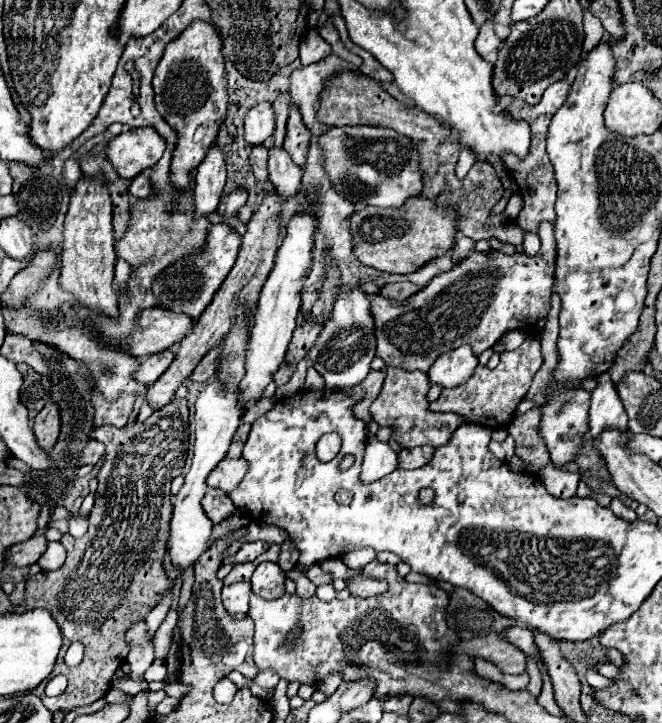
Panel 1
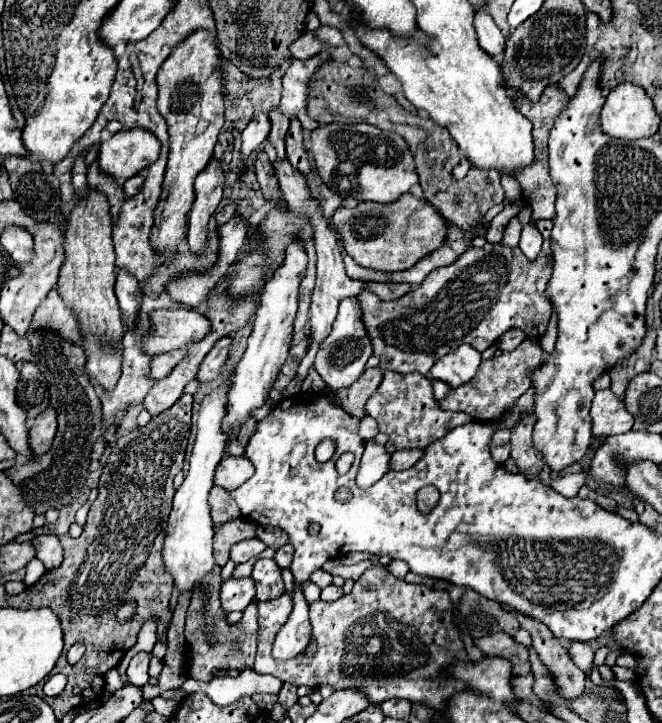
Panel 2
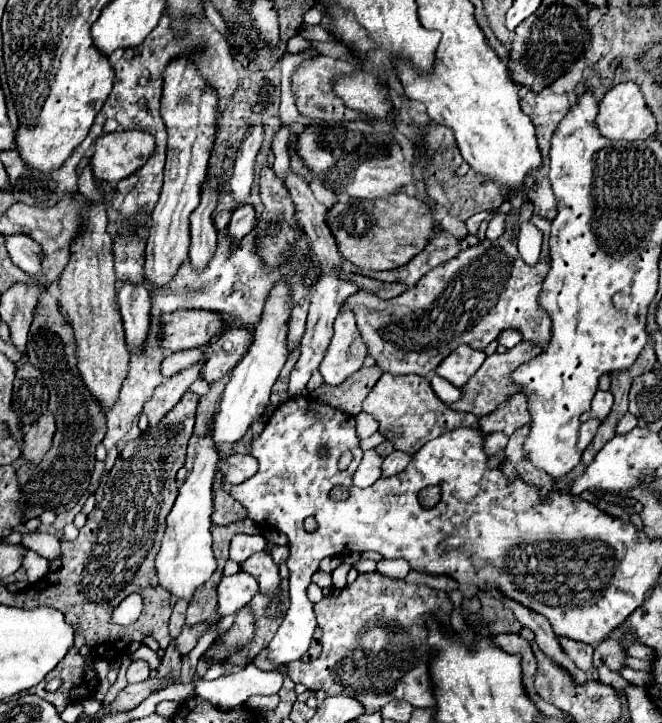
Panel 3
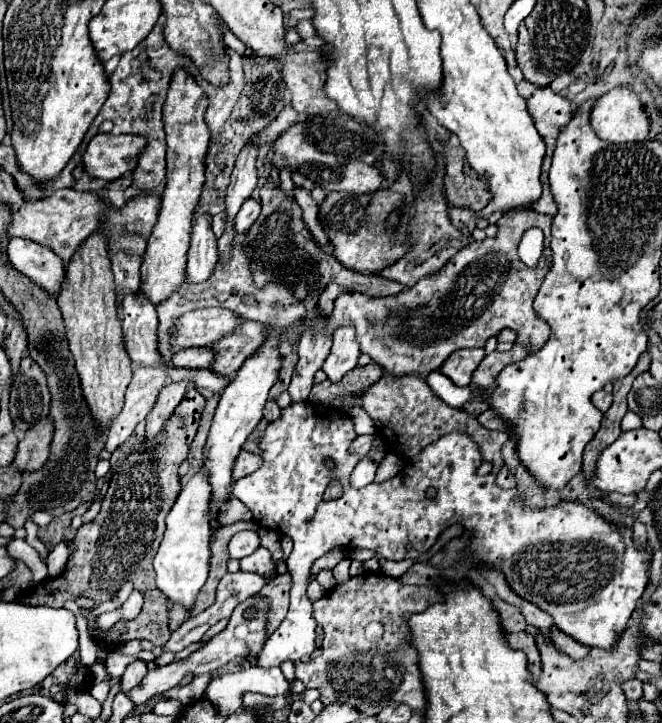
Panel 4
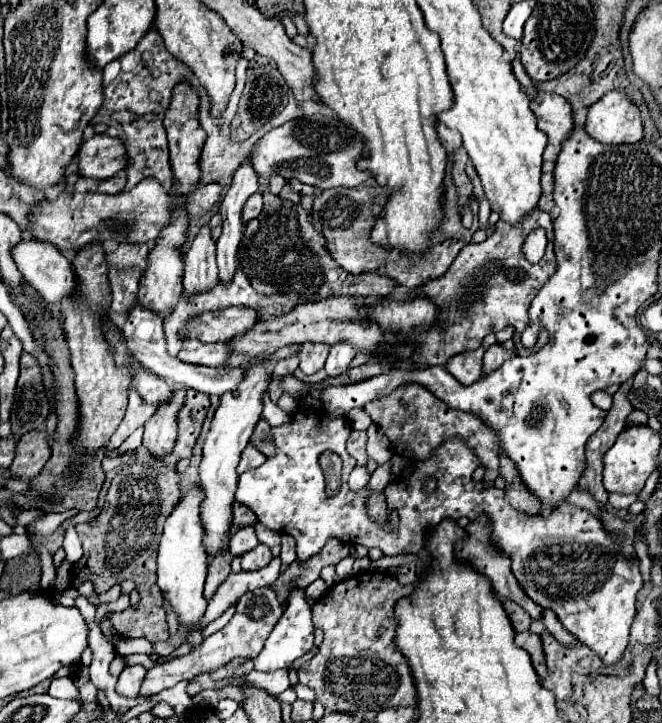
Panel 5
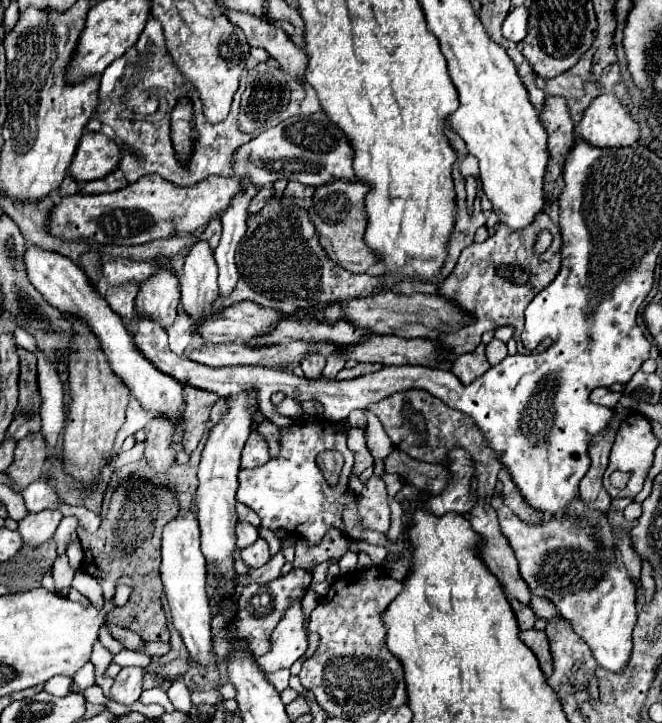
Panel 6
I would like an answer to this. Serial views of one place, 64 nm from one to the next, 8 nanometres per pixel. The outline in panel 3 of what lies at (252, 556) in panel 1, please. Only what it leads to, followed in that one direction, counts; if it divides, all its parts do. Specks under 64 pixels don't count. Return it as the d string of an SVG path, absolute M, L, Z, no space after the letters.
M238 534L238 538L230 542L230 560L234 562L248 560L254 552L260 552L260 542L266 542L260 534L254 534L254 536Z

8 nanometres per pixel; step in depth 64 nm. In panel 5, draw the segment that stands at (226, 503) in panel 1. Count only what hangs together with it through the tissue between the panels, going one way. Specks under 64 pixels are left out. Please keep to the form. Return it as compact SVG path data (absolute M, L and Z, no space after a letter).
M236 502L232 504L232 524L240 524L240 526L254 526L258 520L252 514L252 510L248 510L244 504Z

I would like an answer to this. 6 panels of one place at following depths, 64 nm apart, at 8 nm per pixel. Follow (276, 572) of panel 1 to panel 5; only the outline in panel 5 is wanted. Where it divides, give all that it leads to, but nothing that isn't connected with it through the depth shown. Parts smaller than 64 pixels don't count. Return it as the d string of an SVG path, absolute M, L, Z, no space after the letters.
M258 544L256 550L250 550L248 554L242 556L242 570L260 570L264 566L268 566L272 560L272 554L268 550L268 546Z

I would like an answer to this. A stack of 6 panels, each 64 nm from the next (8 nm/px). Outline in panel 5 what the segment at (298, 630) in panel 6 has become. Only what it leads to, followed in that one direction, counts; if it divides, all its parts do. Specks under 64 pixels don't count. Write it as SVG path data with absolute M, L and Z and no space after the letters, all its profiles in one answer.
M294 588L290 594L290 604L288 610L282 614L282 618L278 620L278 624L274 626L272 634L268 636L264 650L258 654L258 658L254 660L256 670L262 672L270 672L270 670L278 670L278 668L286 668L290 662L294 662L296 658L304 656L306 652L312 650L314 646L314 624L312 624L312 612L310 612L310 604L304 596L304 590Z

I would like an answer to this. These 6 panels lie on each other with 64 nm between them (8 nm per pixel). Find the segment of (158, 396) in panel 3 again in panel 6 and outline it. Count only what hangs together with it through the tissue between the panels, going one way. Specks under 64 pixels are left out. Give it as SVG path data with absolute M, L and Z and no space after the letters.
M158 414L158 418L146 424L144 456L148 458L148 466L156 476L162 476L174 464L174 450L172 450L174 432L176 432L176 422L172 422L172 418L164 414Z

